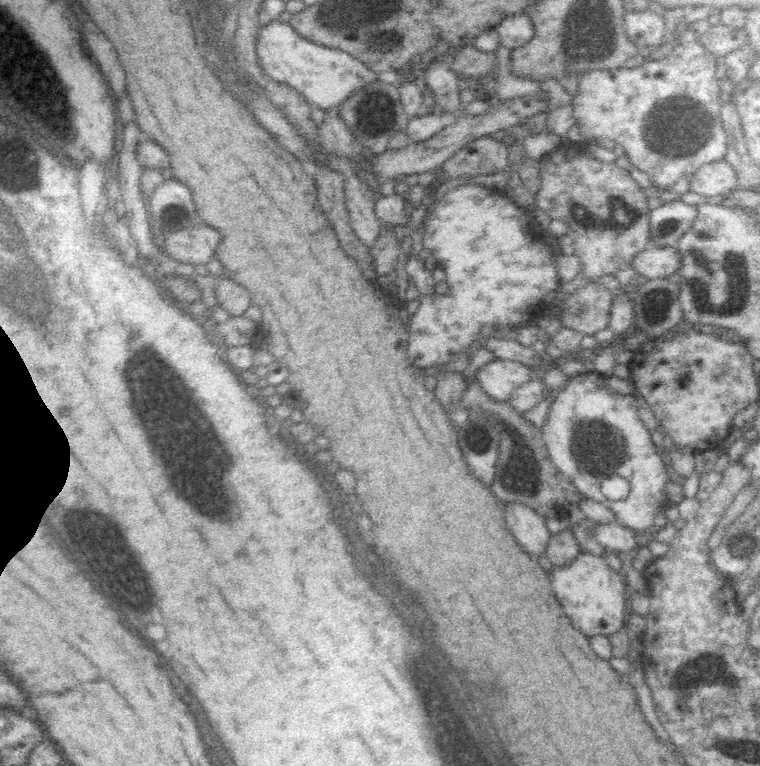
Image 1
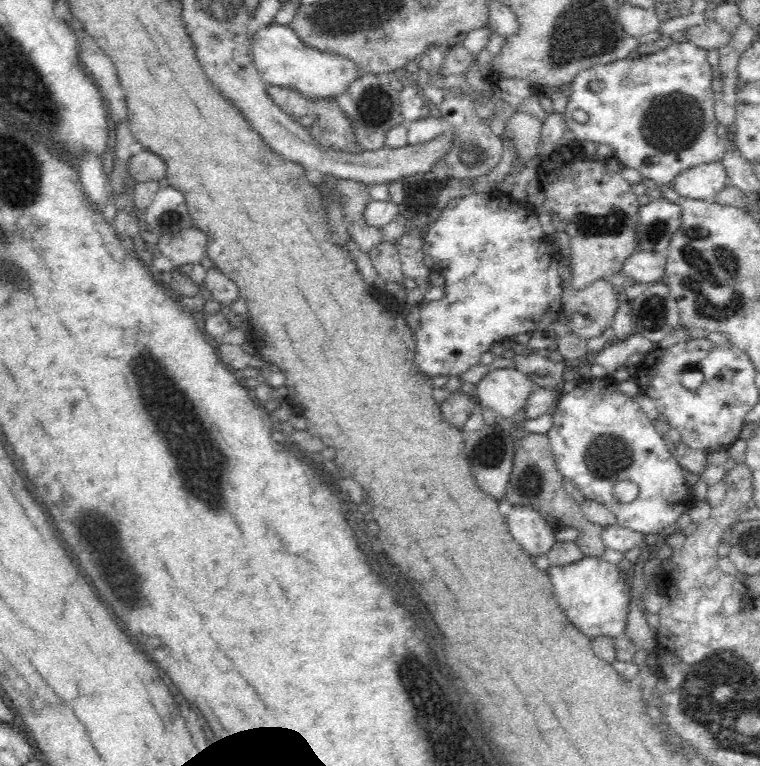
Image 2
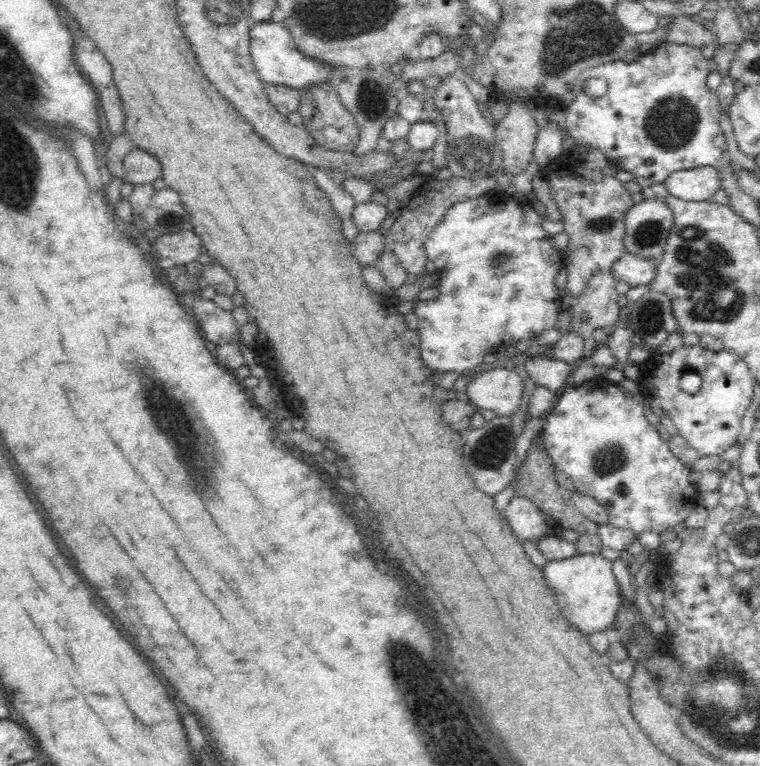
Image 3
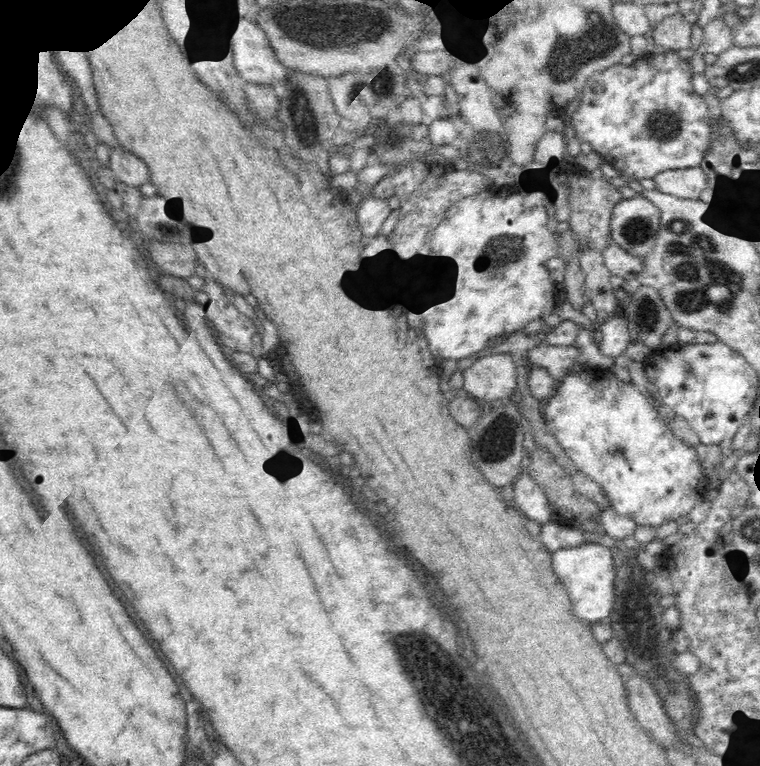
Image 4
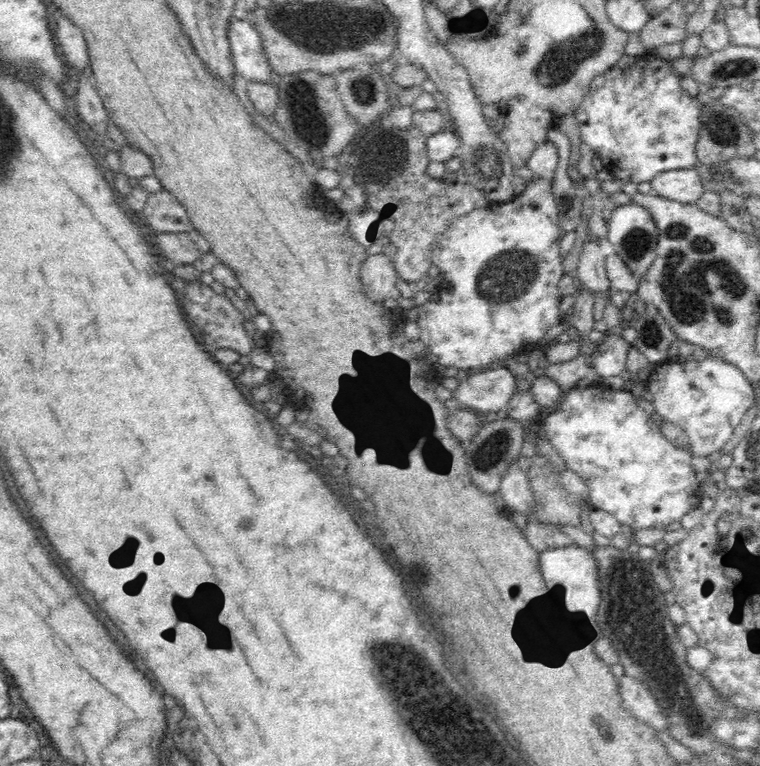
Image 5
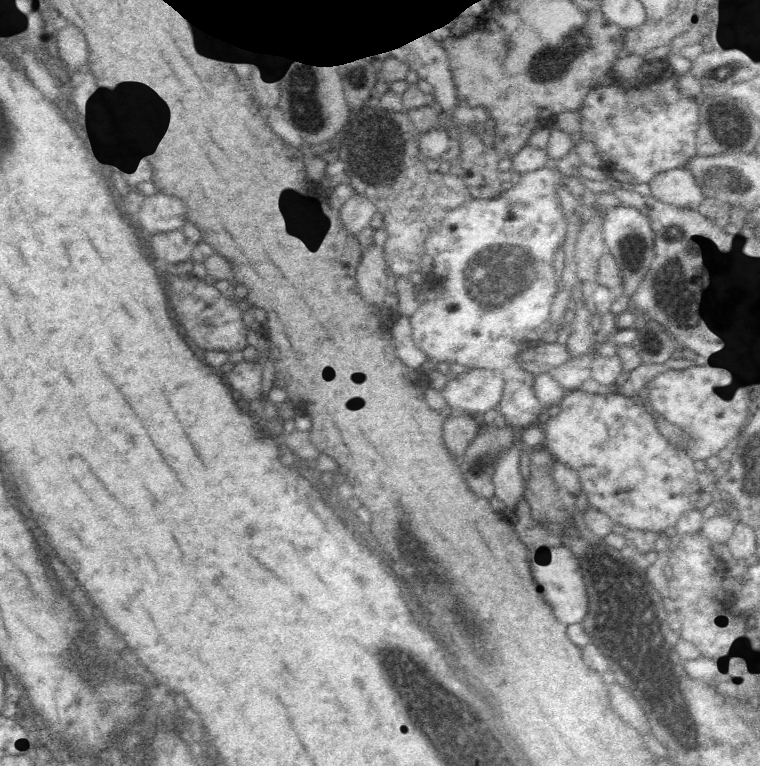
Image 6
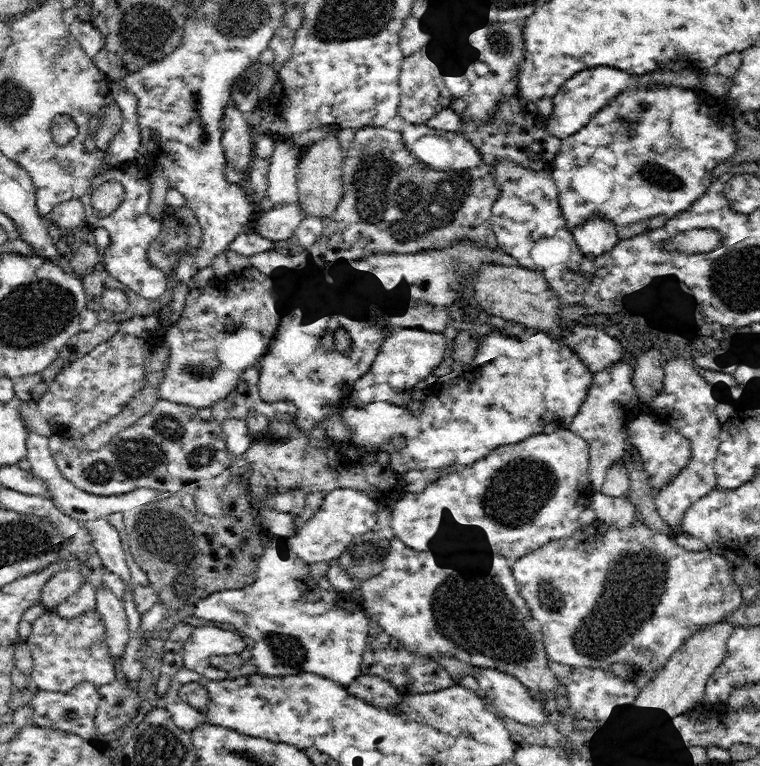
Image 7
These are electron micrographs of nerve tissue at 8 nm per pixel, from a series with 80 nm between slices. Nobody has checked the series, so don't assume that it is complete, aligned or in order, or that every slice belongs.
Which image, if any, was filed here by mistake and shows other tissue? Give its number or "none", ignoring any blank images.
7

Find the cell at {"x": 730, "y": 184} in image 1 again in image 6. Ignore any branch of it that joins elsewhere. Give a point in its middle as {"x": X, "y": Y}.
{"x": 677, "y": 188}

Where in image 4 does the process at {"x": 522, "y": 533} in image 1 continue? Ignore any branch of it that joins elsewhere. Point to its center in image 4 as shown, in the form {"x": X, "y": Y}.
{"x": 528, "y": 497}

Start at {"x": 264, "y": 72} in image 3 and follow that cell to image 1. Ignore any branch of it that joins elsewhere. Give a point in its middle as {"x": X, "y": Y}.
{"x": 324, "y": 76}

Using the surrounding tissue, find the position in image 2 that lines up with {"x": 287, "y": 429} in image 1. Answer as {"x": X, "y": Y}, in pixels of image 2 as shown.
{"x": 290, "y": 437}

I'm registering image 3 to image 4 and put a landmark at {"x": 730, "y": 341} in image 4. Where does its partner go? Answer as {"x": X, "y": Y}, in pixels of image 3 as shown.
{"x": 731, "y": 353}

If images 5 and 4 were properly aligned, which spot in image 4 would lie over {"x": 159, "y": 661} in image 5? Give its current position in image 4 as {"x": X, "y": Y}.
{"x": 171, "y": 647}

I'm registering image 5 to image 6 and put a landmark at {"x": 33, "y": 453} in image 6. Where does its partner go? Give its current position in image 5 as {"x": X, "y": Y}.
{"x": 29, "y": 452}

